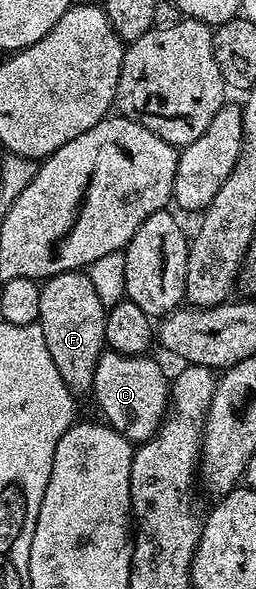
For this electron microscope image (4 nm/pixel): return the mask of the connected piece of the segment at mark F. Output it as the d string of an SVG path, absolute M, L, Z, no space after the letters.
M85 271L65 272L51 276L40 287L40 314L38 323L44 330L44 342L48 354L52 354L54 370L59 381L62 380L74 392L89 393L94 387L94 371L96 362L101 358L106 342L107 305L102 303L96 286Z

